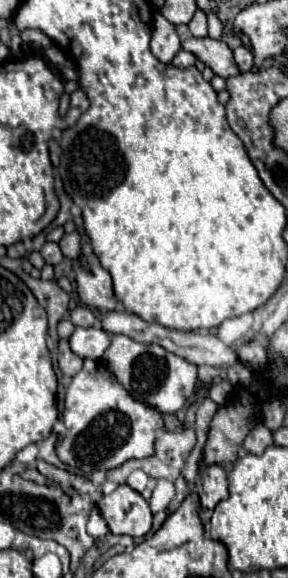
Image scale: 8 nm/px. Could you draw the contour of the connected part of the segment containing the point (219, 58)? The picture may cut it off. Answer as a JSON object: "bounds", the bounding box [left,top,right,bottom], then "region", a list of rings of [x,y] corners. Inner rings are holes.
{"bounds":[182,37,242,79],"region":[[[190,37],[190,39],[182,41],[182,49],[192,51],[202,63],[206,63],[216,75],[220,75],[224,79],[242,73],[238,69],[238,65],[234,63],[232,49],[224,41],[216,41],[210,37],[204,37],[204,39]]]}

